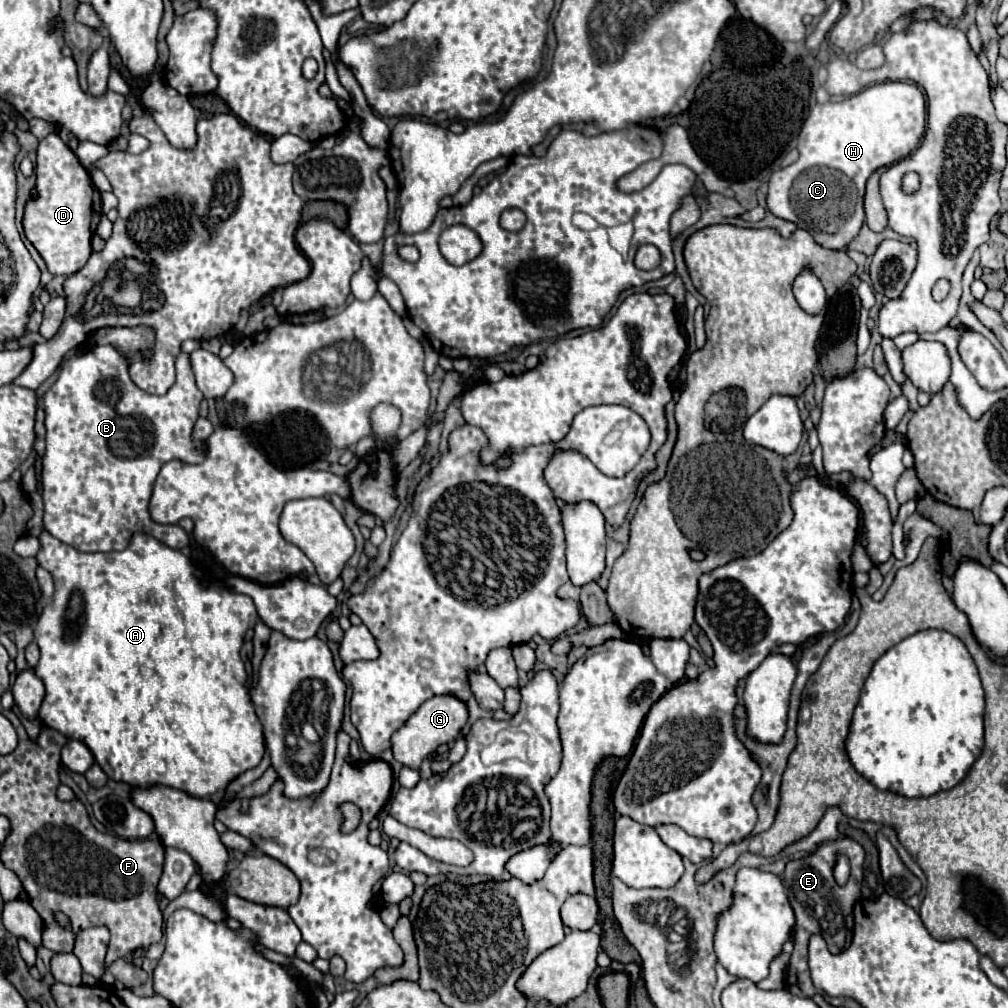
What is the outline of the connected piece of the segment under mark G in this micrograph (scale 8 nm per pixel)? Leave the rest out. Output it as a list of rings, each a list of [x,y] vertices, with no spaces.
[[[440,695],[440,697],[432,697],[428,699],[406,723],[404,727],[400,727],[398,731],[394,731],[392,735],[392,753],[394,753],[394,759],[410,769],[420,769],[422,761],[432,755],[438,745],[442,743],[452,743],[456,741],[456,737],[460,735],[462,727],[466,725],[468,721],[468,709],[466,705],[452,697],[452,695]]]

